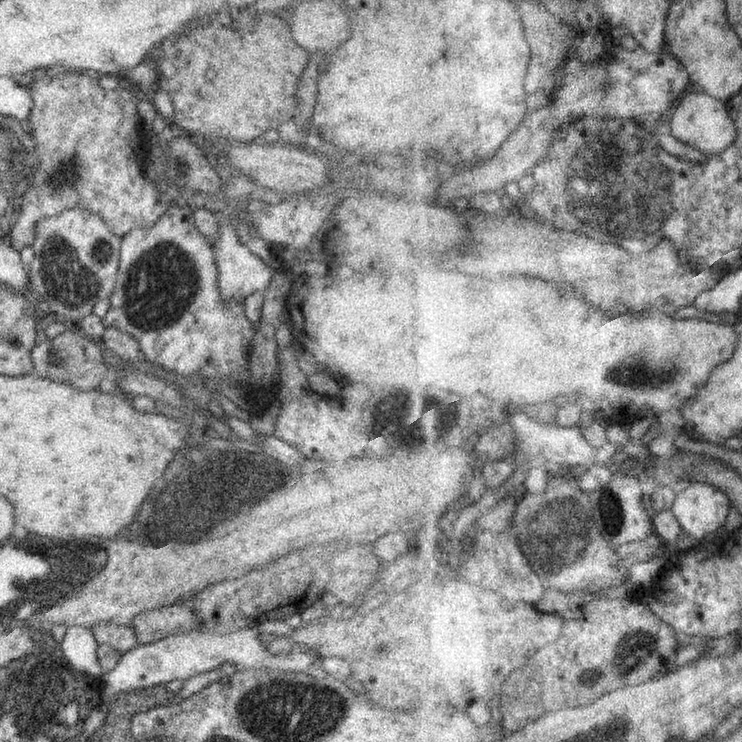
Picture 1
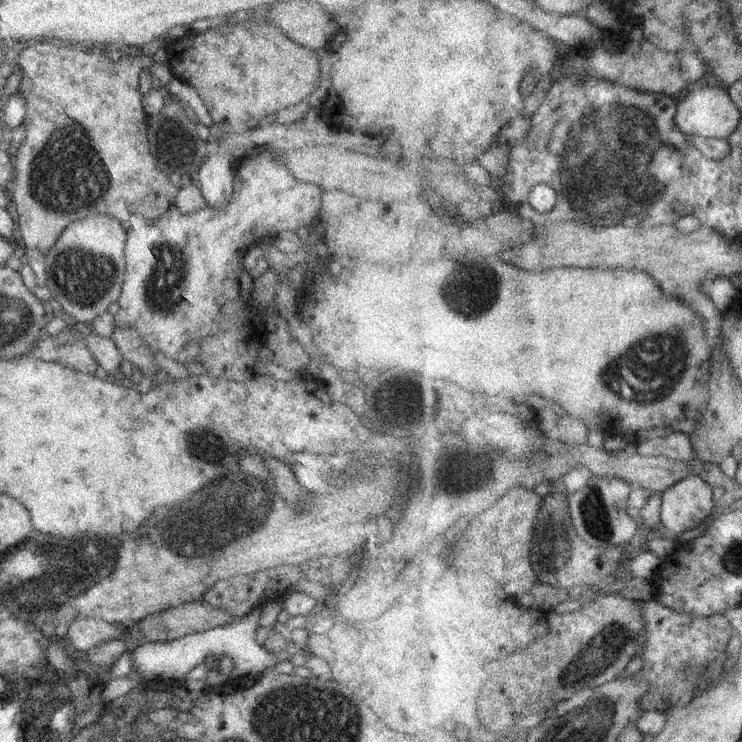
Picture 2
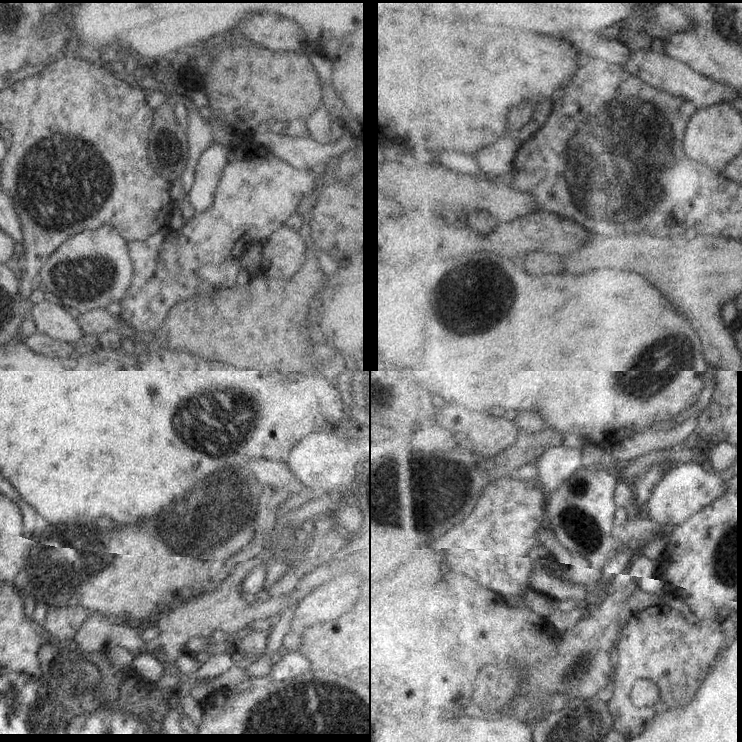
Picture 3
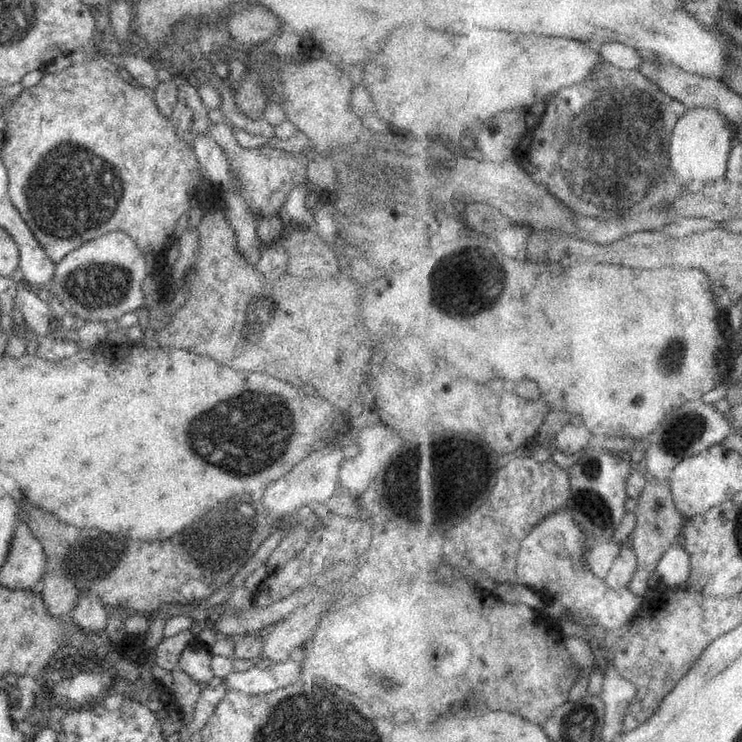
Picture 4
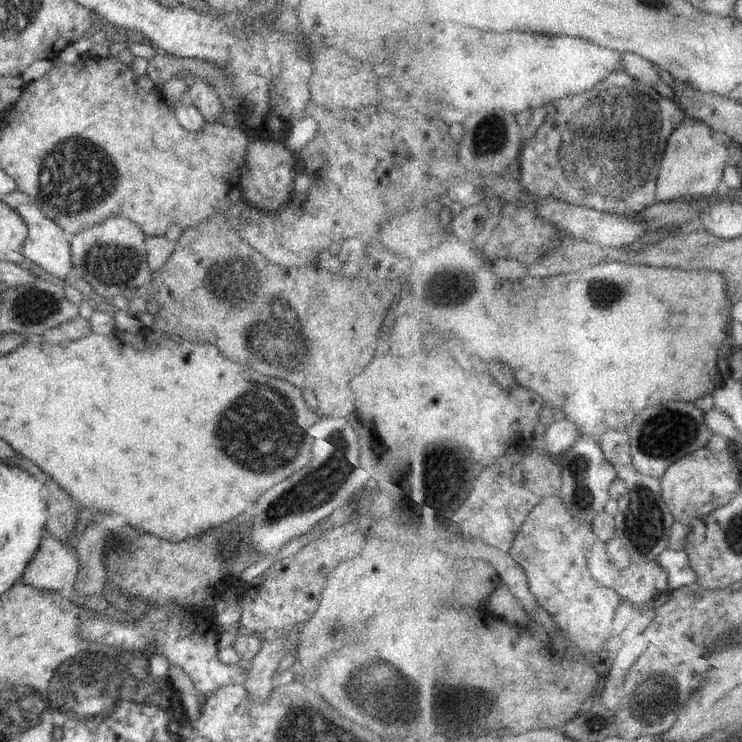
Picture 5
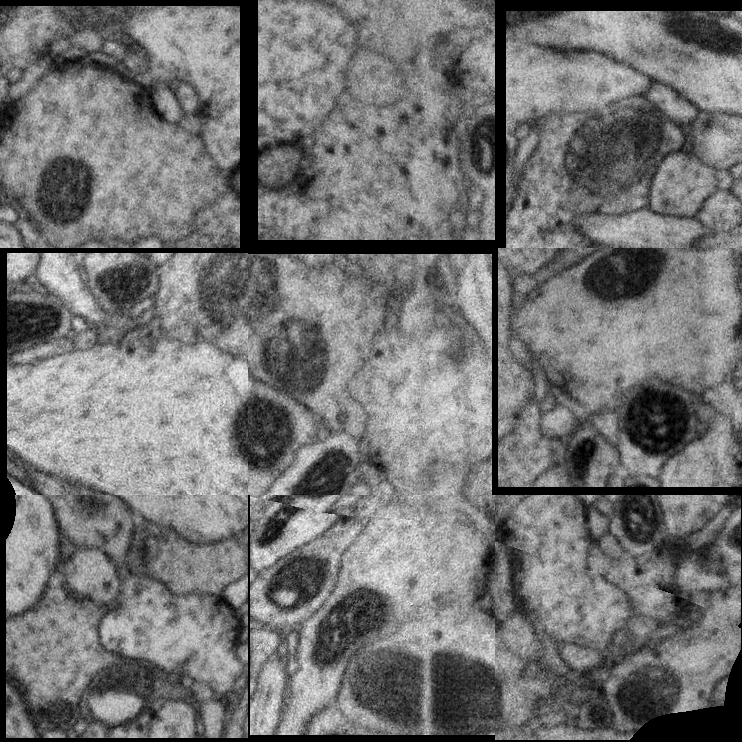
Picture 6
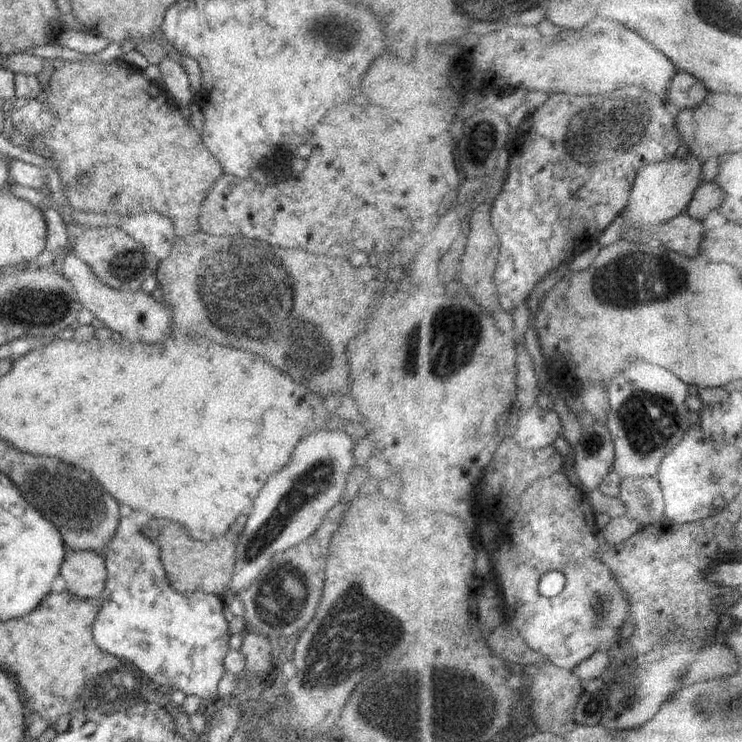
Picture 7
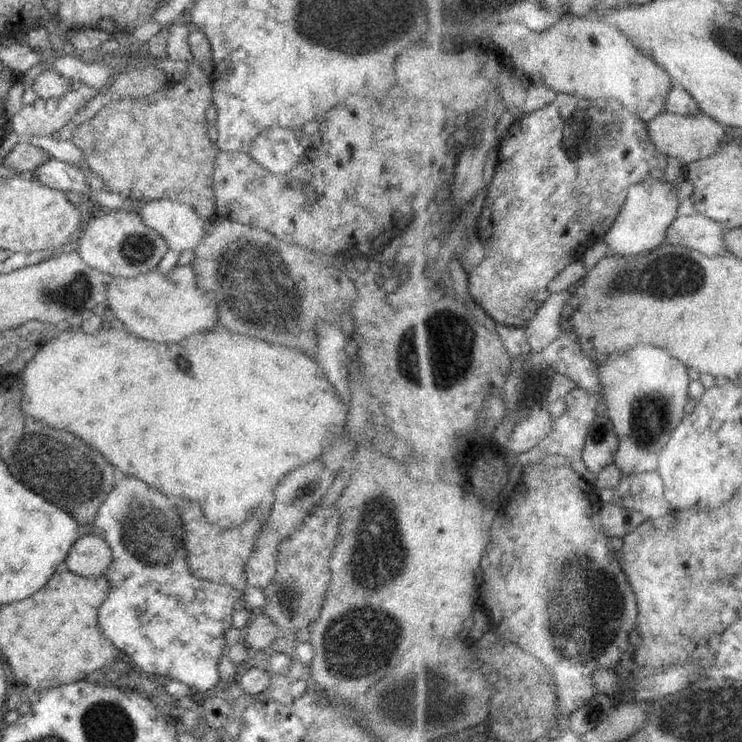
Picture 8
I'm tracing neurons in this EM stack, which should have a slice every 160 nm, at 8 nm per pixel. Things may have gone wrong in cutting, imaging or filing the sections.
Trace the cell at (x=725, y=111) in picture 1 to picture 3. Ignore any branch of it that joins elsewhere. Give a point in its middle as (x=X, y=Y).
(x=718, y=136)

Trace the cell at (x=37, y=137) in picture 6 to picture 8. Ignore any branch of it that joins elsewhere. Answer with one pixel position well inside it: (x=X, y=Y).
(x=158, y=147)

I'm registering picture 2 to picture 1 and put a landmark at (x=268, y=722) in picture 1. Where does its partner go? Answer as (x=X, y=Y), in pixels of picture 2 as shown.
(x=274, y=721)

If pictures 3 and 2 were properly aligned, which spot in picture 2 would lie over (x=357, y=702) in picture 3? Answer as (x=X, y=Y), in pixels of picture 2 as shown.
(x=360, y=713)

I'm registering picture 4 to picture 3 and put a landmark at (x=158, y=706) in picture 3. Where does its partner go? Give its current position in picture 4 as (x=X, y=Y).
(x=162, y=706)

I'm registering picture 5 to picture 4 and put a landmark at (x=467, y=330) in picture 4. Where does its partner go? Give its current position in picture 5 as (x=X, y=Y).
(x=458, y=332)

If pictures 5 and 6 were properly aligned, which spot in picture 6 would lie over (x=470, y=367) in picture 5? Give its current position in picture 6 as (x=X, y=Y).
(x=474, y=373)

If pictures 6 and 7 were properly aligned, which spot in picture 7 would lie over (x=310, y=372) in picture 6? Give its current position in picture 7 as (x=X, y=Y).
(x=311, y=366)

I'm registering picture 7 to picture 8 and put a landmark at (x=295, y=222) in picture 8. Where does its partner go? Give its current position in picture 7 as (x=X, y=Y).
(x=287, y=231)

